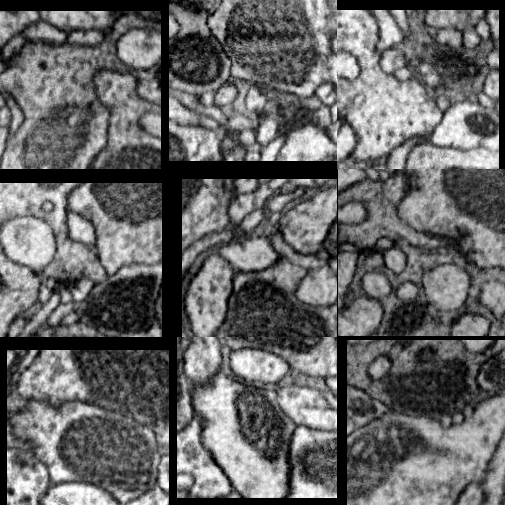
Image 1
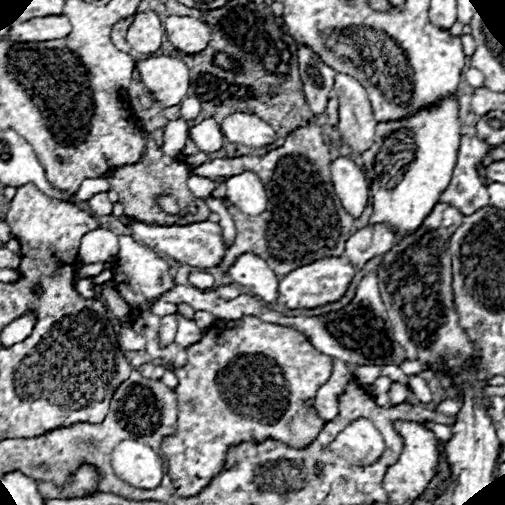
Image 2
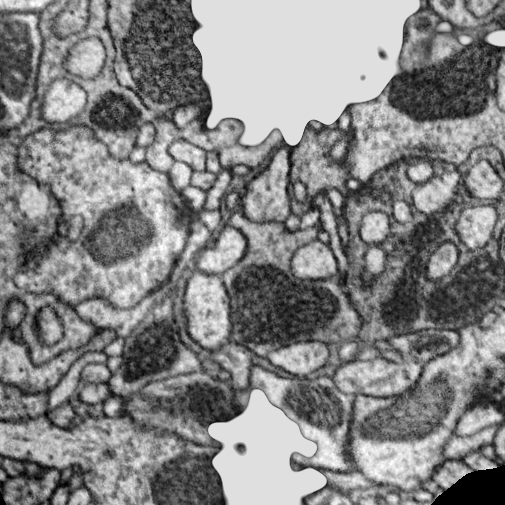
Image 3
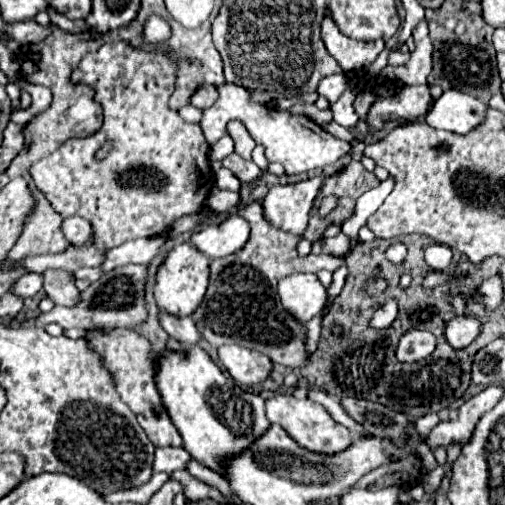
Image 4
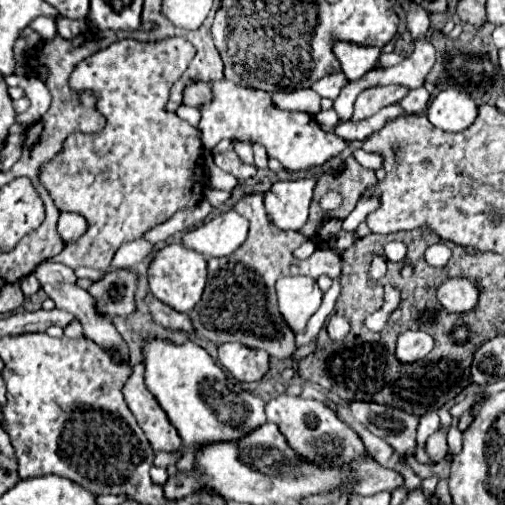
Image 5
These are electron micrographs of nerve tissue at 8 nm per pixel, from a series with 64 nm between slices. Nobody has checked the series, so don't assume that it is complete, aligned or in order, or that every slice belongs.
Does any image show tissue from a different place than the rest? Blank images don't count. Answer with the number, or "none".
none

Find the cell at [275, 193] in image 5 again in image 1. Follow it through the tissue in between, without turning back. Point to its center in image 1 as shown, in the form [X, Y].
[305, 228]

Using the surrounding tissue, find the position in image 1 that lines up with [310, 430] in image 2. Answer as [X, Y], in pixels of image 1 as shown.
[69, 208]

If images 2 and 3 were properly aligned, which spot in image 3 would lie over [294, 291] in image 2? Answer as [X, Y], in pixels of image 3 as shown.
[208, 287]

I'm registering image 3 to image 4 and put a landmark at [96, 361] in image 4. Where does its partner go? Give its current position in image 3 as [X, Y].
[163, 420]

